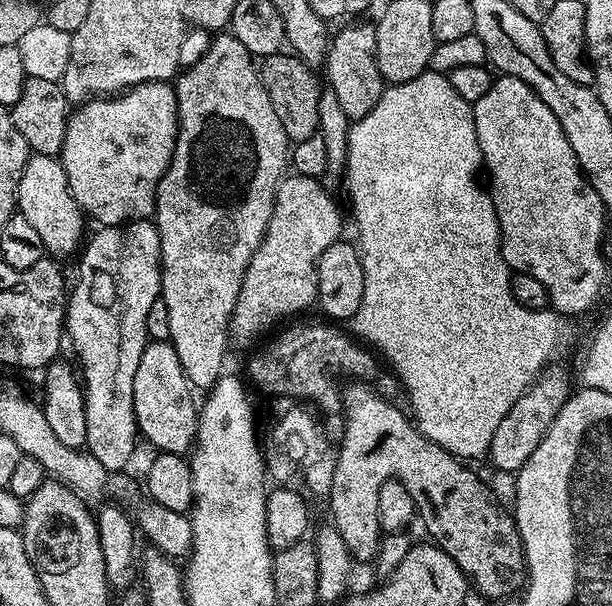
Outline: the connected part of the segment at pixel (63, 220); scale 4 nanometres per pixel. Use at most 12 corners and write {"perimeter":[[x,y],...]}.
{"perimeter":[[28,156],[17,209],[64,259],[84,244],[85,214],[59,157]]}

